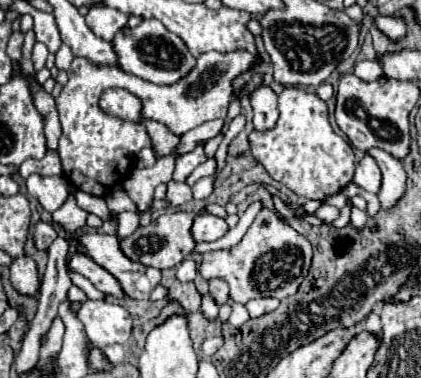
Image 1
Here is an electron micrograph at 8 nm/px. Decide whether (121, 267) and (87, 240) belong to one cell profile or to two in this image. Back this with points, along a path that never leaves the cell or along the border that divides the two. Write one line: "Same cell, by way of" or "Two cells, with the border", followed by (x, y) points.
Same cell, by way of (107, 249)

